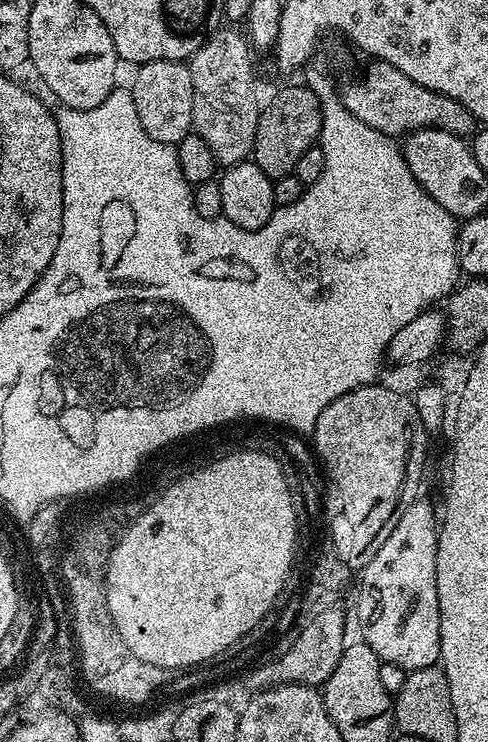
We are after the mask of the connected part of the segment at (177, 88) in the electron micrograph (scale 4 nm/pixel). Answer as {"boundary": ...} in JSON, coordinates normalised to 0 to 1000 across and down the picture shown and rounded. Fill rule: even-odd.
{"boundary":[[[309,81],[277,93],[266,123],[283,162],[299,181],[320,191],[359,197],[393,175],[395,105],[391,90],[365,81]]]}

